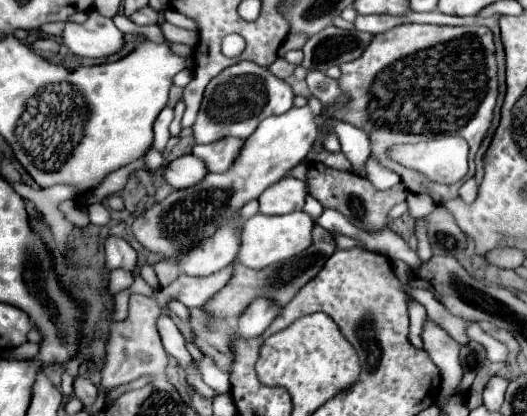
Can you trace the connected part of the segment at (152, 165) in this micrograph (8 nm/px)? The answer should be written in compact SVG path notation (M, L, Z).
M150 147L150 149L146 151L146 155L142 157L142 161L144 161L144 163L146 163L146 167L148 167L148 169L152 169L152 171L158 171L158 169L162 169L162 167L164 167L162 153L160 153L160 151L156 151L154 147Z

